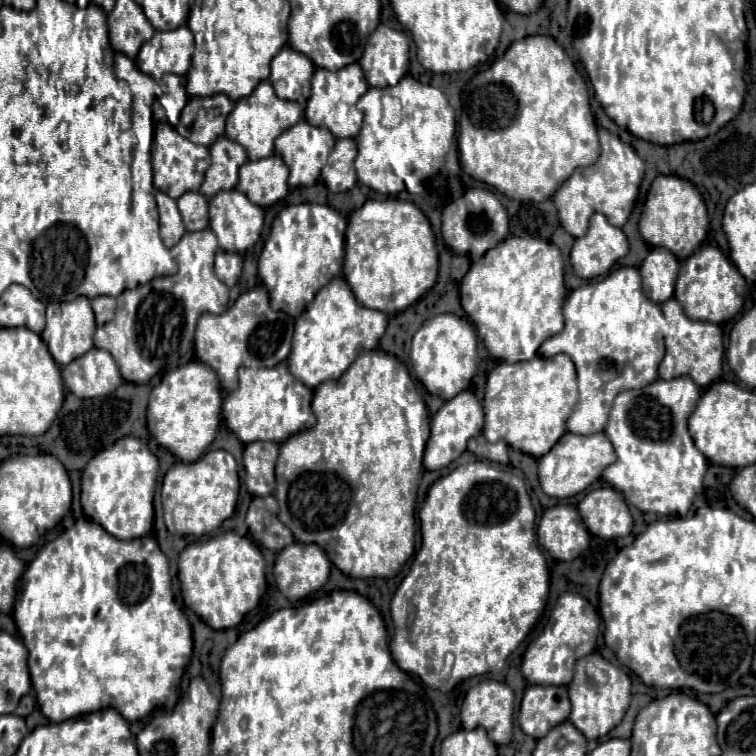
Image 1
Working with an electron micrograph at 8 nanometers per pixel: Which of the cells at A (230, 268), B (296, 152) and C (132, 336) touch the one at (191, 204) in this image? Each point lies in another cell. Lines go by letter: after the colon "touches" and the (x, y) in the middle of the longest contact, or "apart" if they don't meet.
A: apart
B: apart
C: touches (197, 230)

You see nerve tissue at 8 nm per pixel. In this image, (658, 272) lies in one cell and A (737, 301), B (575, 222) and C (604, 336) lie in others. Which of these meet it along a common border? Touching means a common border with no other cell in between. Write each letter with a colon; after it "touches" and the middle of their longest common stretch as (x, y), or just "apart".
A: touches (675, 280)
B: apart
C: touches (642, 289)

